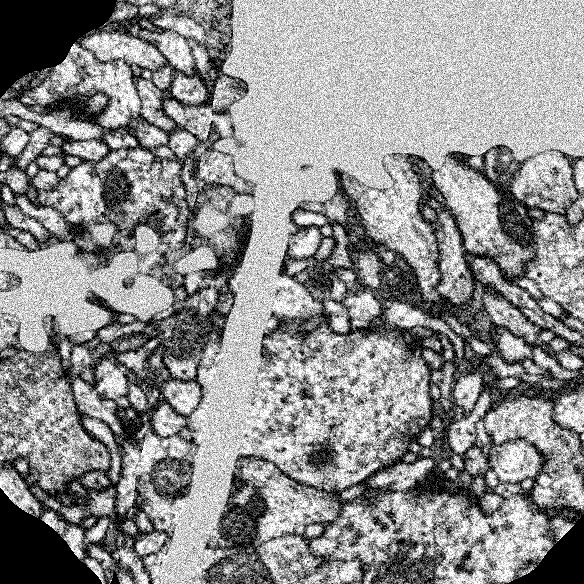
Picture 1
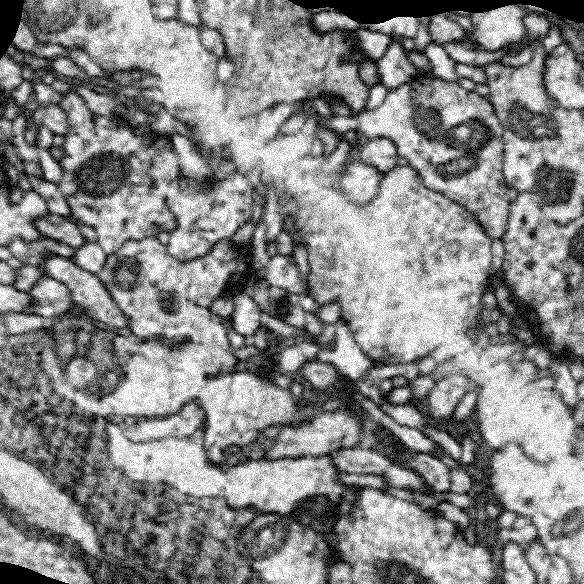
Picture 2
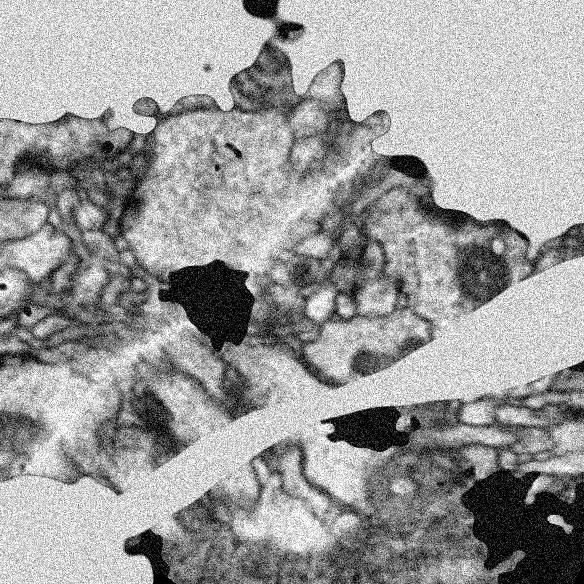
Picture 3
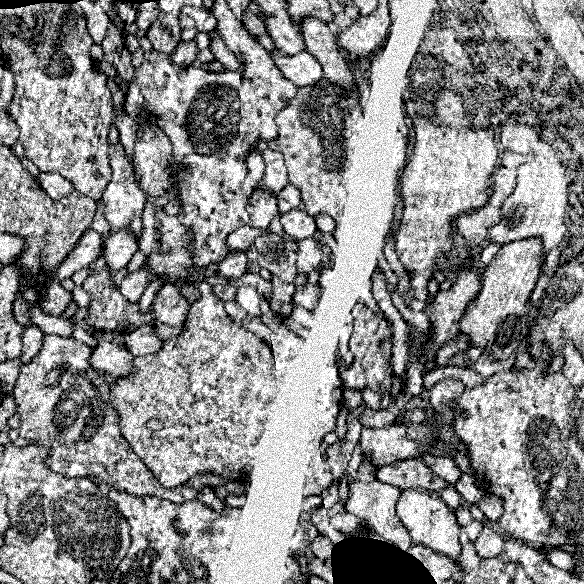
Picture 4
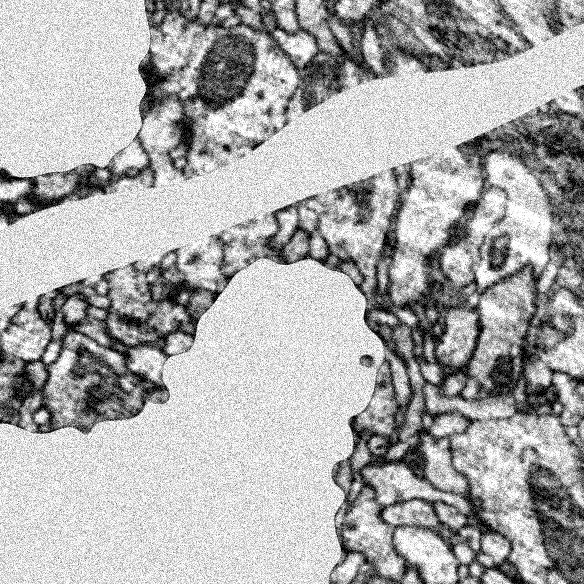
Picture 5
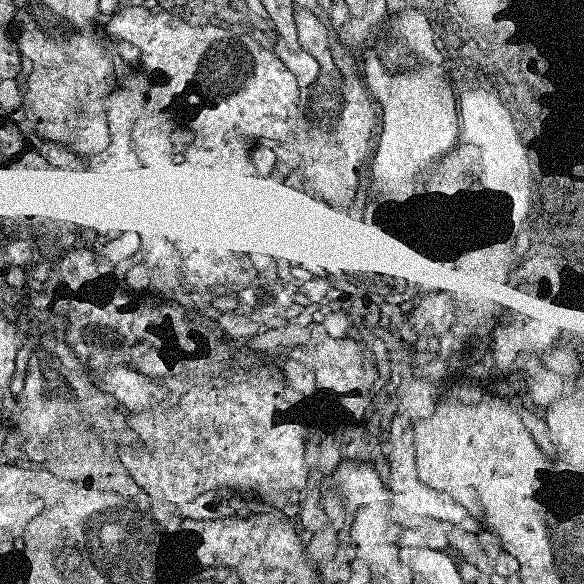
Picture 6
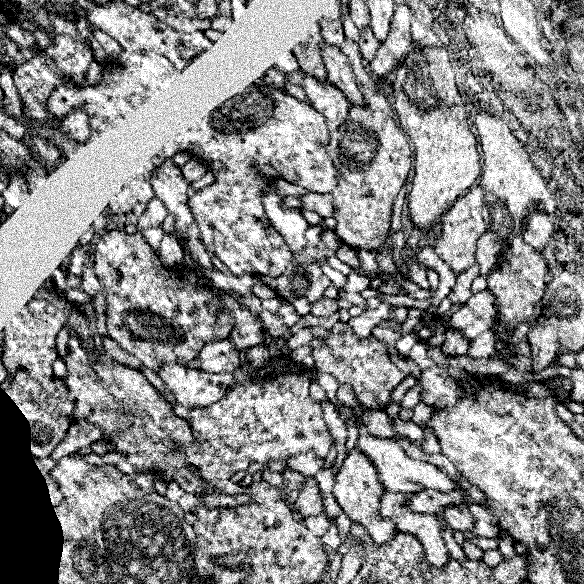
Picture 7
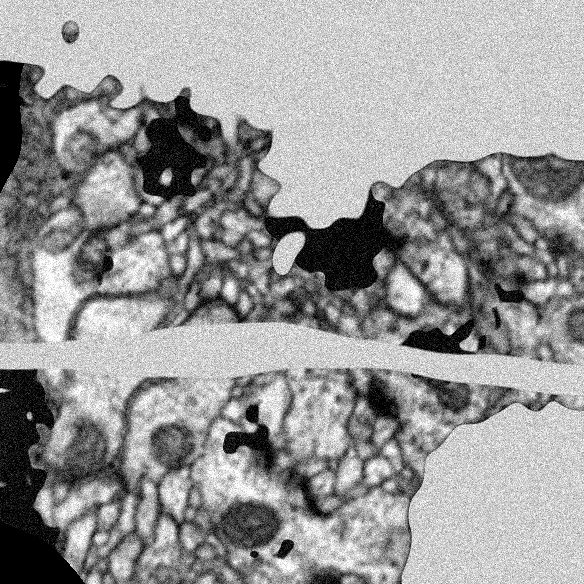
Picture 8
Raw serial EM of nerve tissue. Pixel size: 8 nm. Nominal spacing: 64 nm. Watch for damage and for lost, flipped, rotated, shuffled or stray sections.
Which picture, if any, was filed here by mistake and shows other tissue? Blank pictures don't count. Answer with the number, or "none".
none

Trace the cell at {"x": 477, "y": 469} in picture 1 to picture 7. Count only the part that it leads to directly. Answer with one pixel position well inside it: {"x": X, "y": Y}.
{"x": 310, "y": 503}

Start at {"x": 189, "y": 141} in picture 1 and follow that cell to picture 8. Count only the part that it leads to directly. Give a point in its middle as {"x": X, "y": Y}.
{"x": 173, "y": 494}

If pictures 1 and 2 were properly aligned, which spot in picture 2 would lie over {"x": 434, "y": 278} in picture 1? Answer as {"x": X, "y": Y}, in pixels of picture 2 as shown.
{"x": 336, "y": 408}

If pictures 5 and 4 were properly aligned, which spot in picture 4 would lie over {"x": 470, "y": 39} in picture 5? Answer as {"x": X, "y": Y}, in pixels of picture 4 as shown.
{"x": 504, "y": 57}

